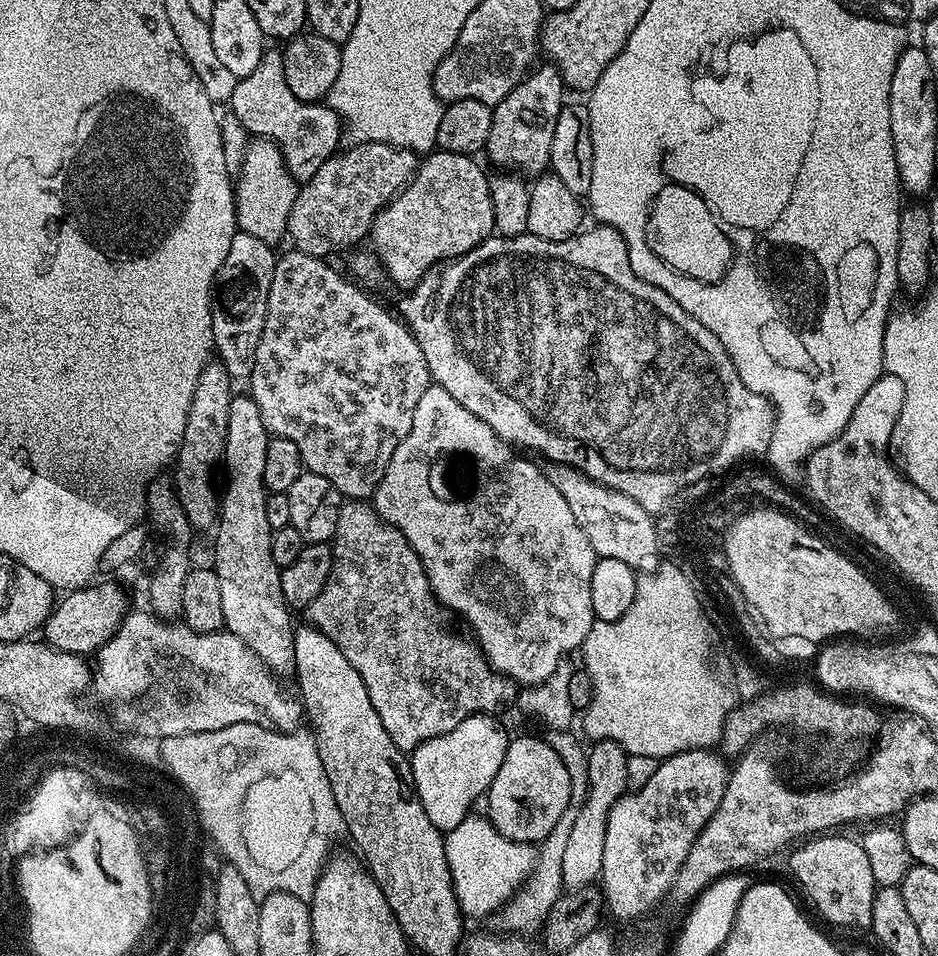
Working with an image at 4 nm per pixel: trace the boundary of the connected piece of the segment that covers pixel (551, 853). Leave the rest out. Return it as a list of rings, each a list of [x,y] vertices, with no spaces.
[[[572,730],[549,731],[546,739],[548,745],[562,758],[562,766],[566,766],[566,774],[570,774],[570,802],[558,818],[558,826],[550,830],[550,834],[542,842],[538,852],[538,863],[532,870],[530,879],[523,890],[517,891],[516,895],[500,909],[498,919],[505,933],[508,934],[529,934],[528,932],[539,933],[544,926],[544,920],[548,911],[554,906],[554,902],[562,894],[564,883],[562,882],[562,857],[566,851],[566,842],[570,830],[574,826],[574,818],[578,818],[578,810],[588,793],[588,754],[585,745],[580,745],[581,737],[575,736]]]

